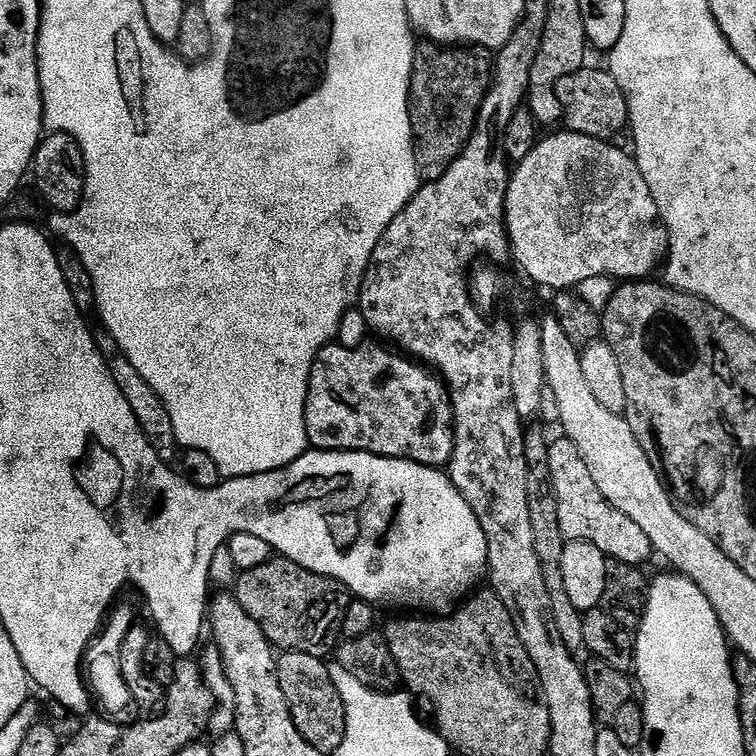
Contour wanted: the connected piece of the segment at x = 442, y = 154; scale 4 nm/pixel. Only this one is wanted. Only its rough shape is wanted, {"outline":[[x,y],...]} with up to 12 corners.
{"outline":[[424,42],[408,113],[416,169],[435,182],[464,153],[494,67]]}

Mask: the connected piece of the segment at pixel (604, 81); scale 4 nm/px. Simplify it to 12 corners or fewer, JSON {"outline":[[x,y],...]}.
{"outline":[[585,66],[558,82],[567,131],[612,142],[629,127],[611,72]]}

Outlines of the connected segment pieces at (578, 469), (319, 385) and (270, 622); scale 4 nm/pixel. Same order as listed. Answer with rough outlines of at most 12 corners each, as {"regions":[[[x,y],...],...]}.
{"regions":[[[574,442],[549,443],[565,541],[644,566],[650,538],[602,498]],[[383,343],[308,369],[309,445],[452,463],[444,381]],[[283,558],[234,595],[273,649],[333,655],[350,593]]]}

